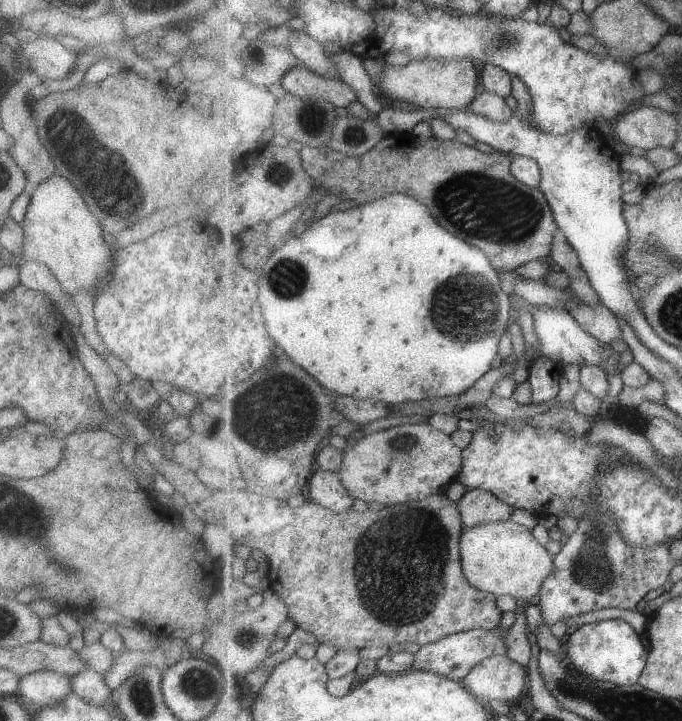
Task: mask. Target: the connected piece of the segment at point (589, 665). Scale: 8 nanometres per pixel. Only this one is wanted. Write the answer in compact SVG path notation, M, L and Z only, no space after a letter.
M622 619L596 621L581 626L568 636L569 656L584 675L592 676L603 684L632 685L639 682L648 666L649 653L642 642L642 634Z

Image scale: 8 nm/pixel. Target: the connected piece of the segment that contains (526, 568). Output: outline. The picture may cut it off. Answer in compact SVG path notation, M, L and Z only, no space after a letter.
M512 520L466 528L463 567L476 588L496 596L514 596L520 604L526 605L541 599L544 584L558 572L556 556L538 542L533 530Z

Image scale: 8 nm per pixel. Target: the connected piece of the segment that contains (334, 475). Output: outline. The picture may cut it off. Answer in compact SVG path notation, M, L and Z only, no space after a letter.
M318 469L316 475L313 476L307 497L336 513L352 510L355 500L348 492L340 473L322 469Z

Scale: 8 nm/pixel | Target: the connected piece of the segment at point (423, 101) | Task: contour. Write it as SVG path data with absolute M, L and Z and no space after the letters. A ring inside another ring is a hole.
M428 60L428 62L409 63L402 68L387 65L382 68L381 84L375 89L379 95L394 101L401 101L408 106L418 106L422 109L466 109L472 106L472 102L478 100L478 84L480 74L476 63L472 60L458 60L458 62L440 62L440 60Z

